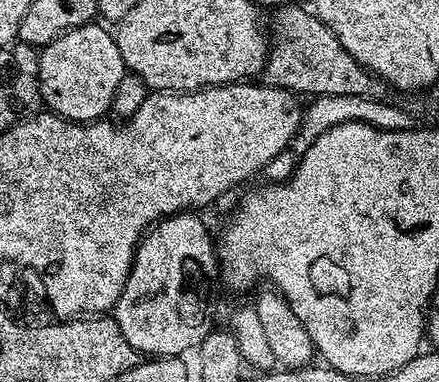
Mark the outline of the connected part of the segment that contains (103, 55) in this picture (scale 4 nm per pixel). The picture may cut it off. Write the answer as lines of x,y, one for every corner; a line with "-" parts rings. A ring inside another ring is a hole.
99,22
82,24
61,34
53,42
42,45
39,52
39,89
46,111
76,122
102,120
111,112
113,93
117,90
117,82
121,82
125,67
114,35
102,26

